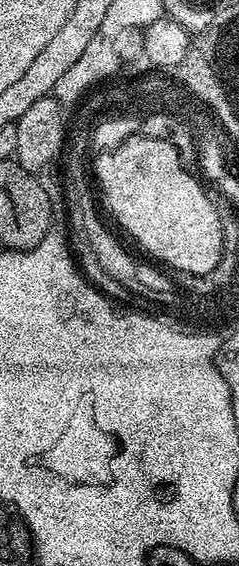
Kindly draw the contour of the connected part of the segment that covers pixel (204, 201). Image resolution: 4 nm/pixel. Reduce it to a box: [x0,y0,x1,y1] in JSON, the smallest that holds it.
[96,134,219,271]

